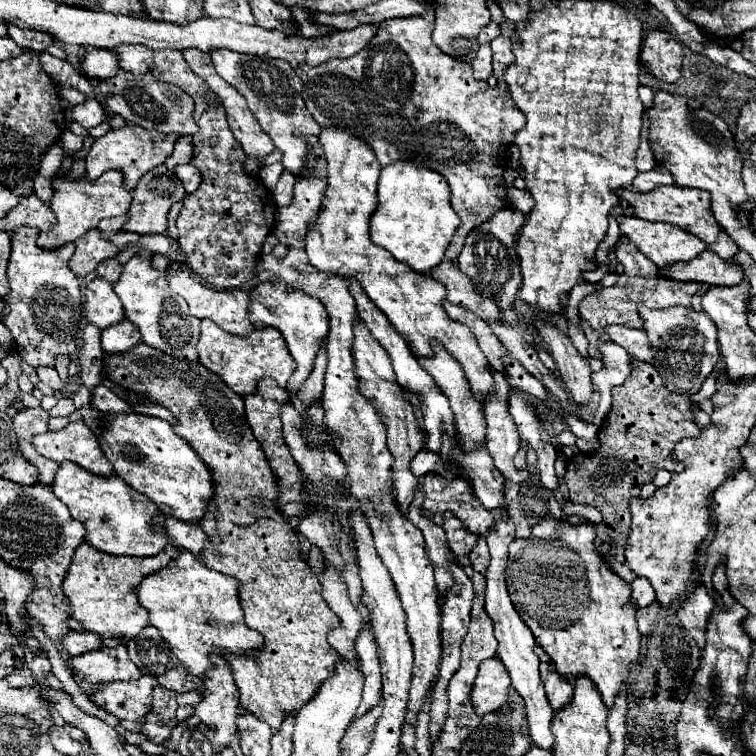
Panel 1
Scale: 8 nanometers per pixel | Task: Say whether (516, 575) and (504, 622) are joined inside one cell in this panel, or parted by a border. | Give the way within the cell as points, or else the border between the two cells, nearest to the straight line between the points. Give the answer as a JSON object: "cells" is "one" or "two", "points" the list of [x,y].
{"cells":"two","points":[[509,549],[509,561],[506,567],[507,590],[509,591],[513,606],[515,606],[523,622],[527,623],[531,631]]}

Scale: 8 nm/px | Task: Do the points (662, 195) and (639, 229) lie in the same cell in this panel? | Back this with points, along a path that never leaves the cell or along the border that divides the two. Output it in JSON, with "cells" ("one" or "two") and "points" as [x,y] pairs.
{"cells":"two","points":[[630,213],[646,221],[666,222],[667,224],[678,226],[706,242],[708,249]]}

